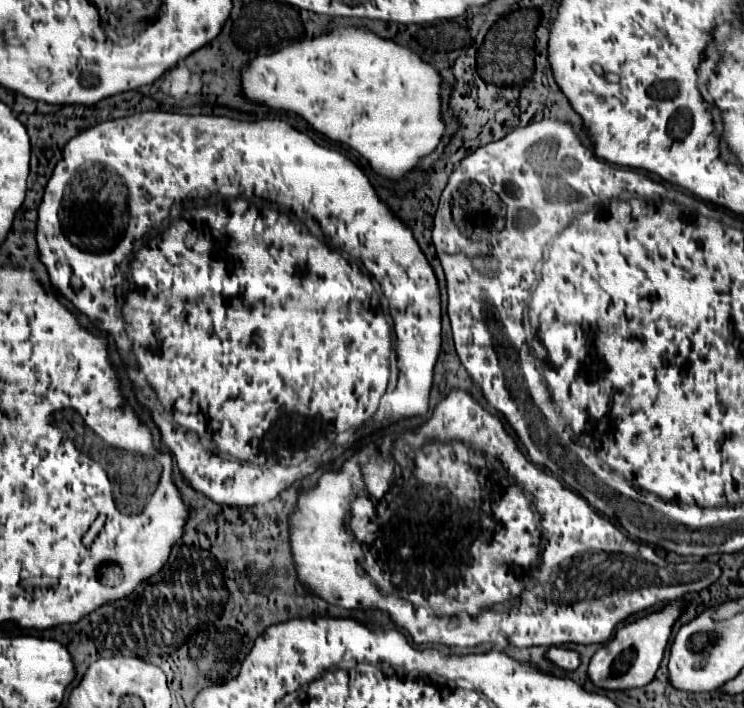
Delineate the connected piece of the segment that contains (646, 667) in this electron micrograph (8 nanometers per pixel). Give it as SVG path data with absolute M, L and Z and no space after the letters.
M681 600L669 602L661 612L653 612L645 618L639 618L631 624L623 624L617 628L615 636L601 646L587 668L587 676L593 682L593 686L603 690L629 690L629 688L641 688L643 684L649 684L663 660L671 628L679 614L683 612L685 604Z

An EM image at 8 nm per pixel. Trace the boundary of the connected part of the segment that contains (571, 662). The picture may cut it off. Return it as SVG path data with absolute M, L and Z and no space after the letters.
M549 648L545 658L553 662L557 668L569 670L569 672L579 666L579 654L573 650L565 650L565 648Z

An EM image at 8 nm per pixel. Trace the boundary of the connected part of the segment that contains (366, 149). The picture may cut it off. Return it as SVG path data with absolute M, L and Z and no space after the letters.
M333 28L315 38L291 42L277 52L253 58L241 68L241 74L241 90L247 100L303 116L329 140L343 142L357 150L377 174L389 180L403 180L411 174L417 162L431 154L445 136L445 122L441 116L443 76L413 50L385 40L367 28Z

